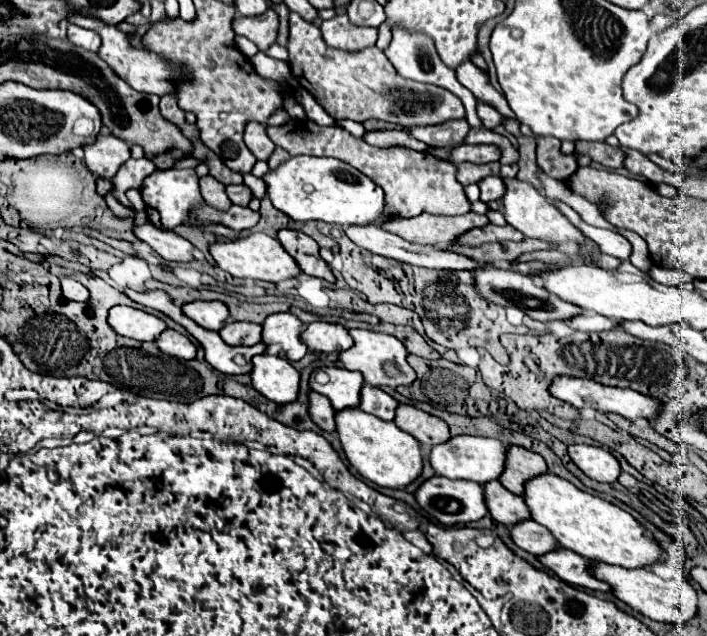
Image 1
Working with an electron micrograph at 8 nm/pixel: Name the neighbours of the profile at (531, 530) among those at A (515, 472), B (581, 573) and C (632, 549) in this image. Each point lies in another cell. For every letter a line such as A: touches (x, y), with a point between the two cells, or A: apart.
A: apart
B: touches (547, 551)
C: touches (546, 528)

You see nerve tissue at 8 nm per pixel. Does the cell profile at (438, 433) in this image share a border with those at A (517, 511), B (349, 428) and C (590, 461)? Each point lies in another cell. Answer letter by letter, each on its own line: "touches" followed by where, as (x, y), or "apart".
A: apart
B: touches (406, 431)
C: apart

